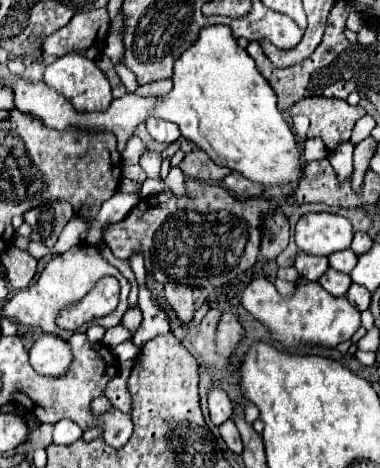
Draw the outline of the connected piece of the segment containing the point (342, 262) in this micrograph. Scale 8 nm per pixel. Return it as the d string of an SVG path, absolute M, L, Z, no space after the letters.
M352 249L336 251L328 259L330 259L330 267L336 269L336 271L342 271L342 273L350 273L358 263L358 257L356 257L356 253Z

